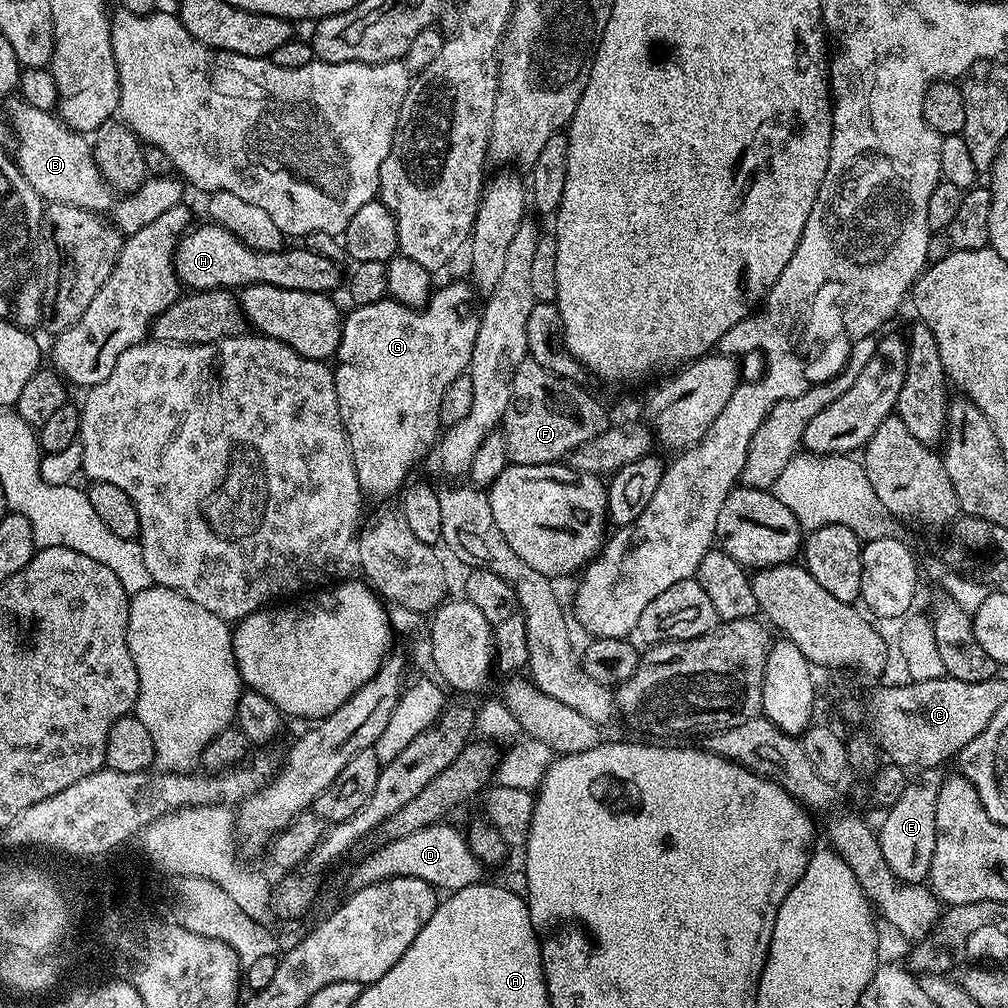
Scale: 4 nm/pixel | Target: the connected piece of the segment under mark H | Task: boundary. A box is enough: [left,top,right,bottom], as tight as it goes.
[174,222,341,294]

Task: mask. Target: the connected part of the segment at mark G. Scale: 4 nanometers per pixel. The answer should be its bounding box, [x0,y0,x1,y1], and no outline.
[334,284,480,497]

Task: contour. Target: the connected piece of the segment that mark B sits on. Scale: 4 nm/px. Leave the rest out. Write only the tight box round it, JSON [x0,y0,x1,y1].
[10,102,114,214]

